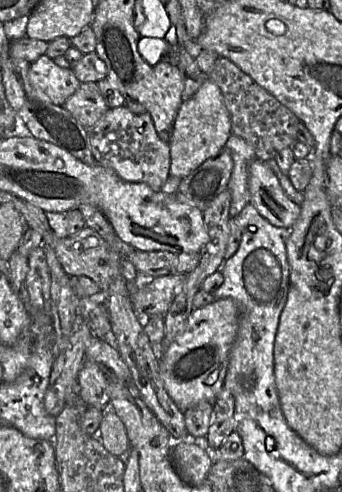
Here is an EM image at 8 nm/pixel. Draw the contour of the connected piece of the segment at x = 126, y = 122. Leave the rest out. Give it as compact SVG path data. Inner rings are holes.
M125 105L109 109L93 127L87 129L87 136L96 163L110 168L124 181L146 183L154 191L161 191L170 176L170 147L156 132L148 112L133 113Z

